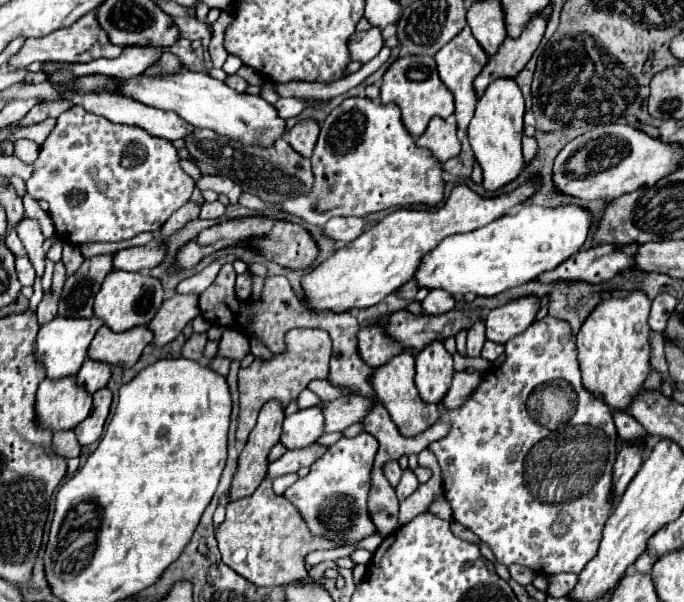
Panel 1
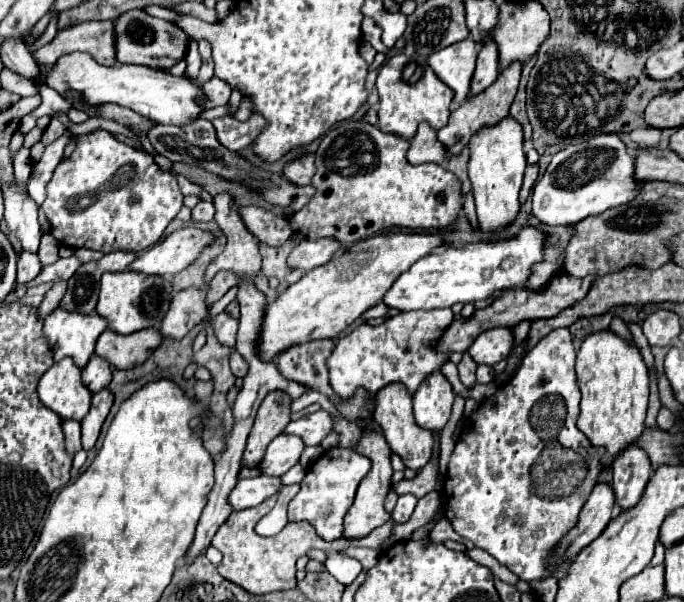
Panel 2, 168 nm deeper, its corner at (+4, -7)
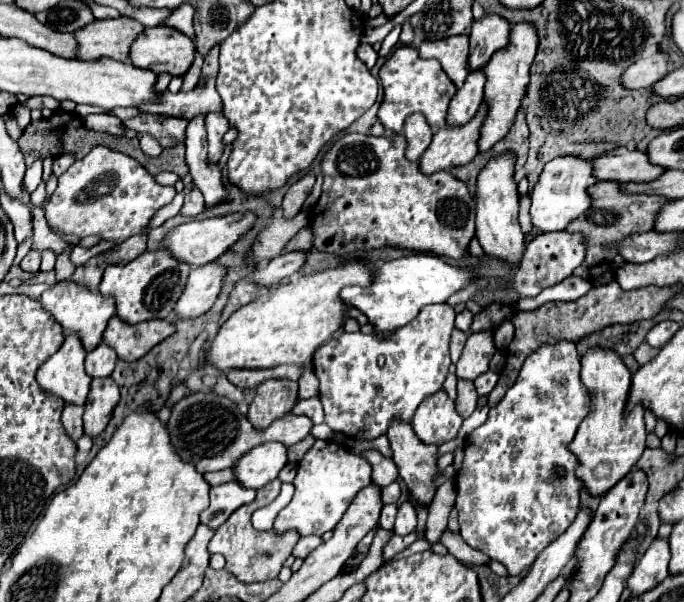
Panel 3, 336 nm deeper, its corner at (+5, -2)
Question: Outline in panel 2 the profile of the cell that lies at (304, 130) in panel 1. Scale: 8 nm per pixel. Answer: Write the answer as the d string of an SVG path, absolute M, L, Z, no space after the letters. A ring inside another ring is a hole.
M307 154L299 160L293 160L285 166L285 178L295 186L307 186L311 184L311 178L315 174L315 158L313 154Z

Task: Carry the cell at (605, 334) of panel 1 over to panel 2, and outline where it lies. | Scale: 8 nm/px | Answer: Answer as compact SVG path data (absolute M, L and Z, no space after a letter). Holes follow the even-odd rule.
M595 332L585 338L577 352L577 382L583 392L577 428L589 438L591 446L605 448L603 470L639 440L645 430L649 401L649 372L637 350L613 332Z

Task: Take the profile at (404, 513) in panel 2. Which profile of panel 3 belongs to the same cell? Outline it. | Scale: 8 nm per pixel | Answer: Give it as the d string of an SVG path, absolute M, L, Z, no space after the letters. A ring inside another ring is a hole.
M404 501L398 507L396 523L394 523L394 533L396 535L408 535L416 529L416 507L410 501Z

